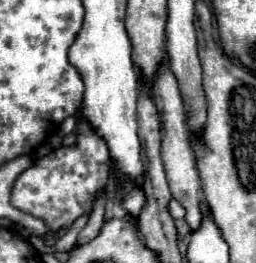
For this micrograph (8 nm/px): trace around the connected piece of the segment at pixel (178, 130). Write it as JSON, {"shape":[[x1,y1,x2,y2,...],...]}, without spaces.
{"shape":[[162,60,158,64,156,76,152,80,152,98,154,98,158,116,162,122,162,162,164,162,164,170,166,170,166,180,168,180,172,196,186,208,186,222,190,224,192,230,196,230,202,220,202,214,198,208,200,196,202,196,202,186,200,186,200,178,198,178,198,170,196,170,196,158,192,156,192,148,190,148,188,128,184,124,186,114,184,114,184,106,182,106,182,96,178,90,178,82,176,82,174,74,170,72,166,60]]}

